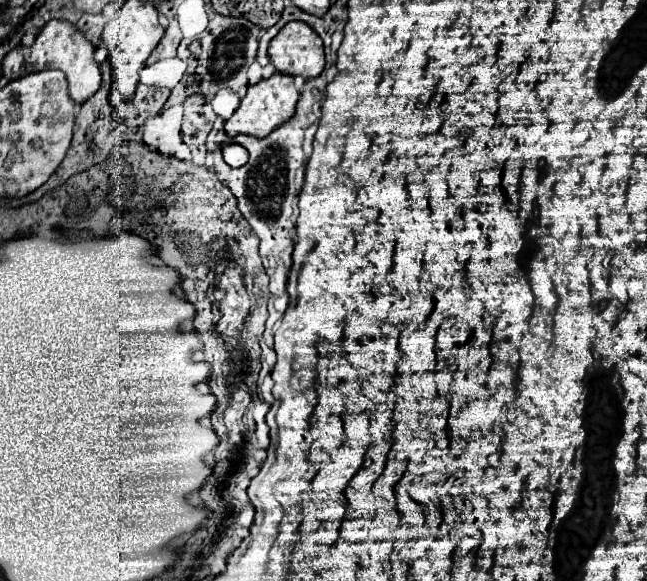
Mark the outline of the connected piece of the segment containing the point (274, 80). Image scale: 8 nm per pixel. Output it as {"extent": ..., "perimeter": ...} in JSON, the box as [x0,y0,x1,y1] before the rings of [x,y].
{"extent":[225,71,299,137],"perimeter":[[[275,71],[269,79],[261,79],[259,83],[247,87],[247,93],[241,99],[239,109],[225,121],[225,131],[229,135],[247,133],[247,135],[255,135],[255,137],[267,137],[277,125],[281,125],[283,121],[287,121],[293,115],[297,99],[299,99],[299,91],[295,89],[293,77],[287,73]]]}

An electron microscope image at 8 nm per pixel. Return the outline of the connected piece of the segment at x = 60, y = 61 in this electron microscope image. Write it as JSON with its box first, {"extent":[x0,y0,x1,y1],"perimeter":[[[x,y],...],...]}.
{"extent":[3,19,101,103],"perimeter":[[[51,19],[37,33],[37,37],[35,37],[35,41],[33,41],[31,47],[19,45],[19,47],[15,47],[13,51],[9,51],[5,55],[5,59],[3,59],[3,75],[7,79],[17,79],[17,77],[23,77],[27,73],[41,71],[41,69],[61,69],[67,75],[69,89],[71,89],[71,99],[75,103],[83,103],[101,85],[101,71],[99,71],[99,65],[97,65],[93,53],[95,53],[95,47],[85,37],[83,31],[79,31],[69,21]]]}

